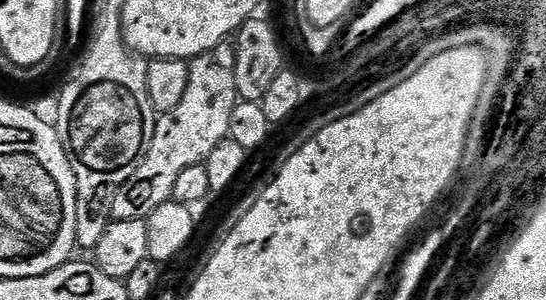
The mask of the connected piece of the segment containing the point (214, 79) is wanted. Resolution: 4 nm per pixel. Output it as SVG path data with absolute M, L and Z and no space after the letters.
M229 40L221 41L212 47L212 51L204 51L204 55L193 58L184 99L180 99L180 104L172 111L161 114L155 120L148 155L144 155L144 163L136 167L132 179L128 179L128 183L116 191L116 199L112 199L111 218L115 221L145 221L152 211L156 211L156 207L171 200L180 174L187 167L205 165L208 155L212 155L212 151L216 151L216 147L229 138L232 111L236 111L239 100L236 91L236 51Z

